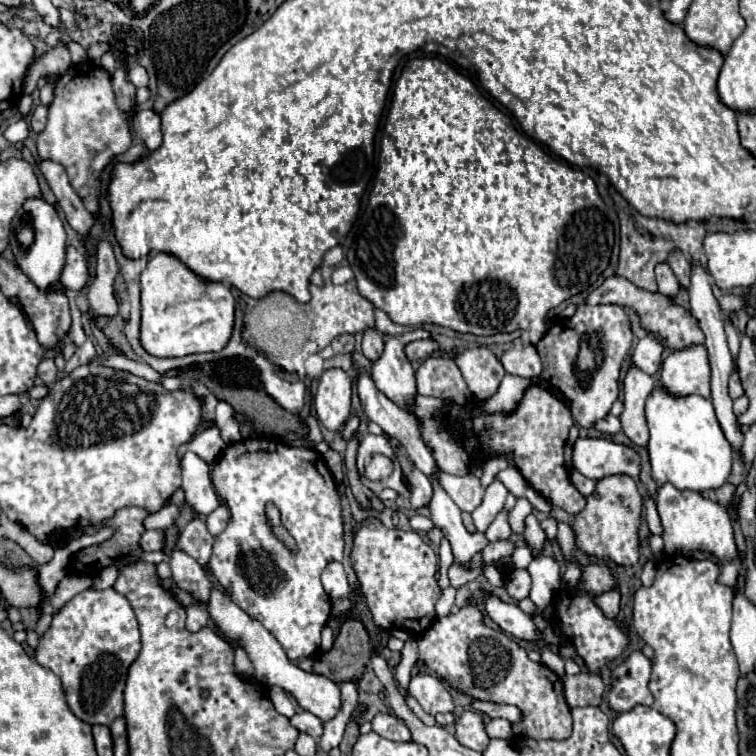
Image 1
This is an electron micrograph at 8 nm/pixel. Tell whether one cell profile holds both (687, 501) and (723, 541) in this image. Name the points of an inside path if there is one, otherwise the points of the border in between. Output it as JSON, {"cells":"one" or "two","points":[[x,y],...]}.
{"cells":"one","points":[[701,526]]}

